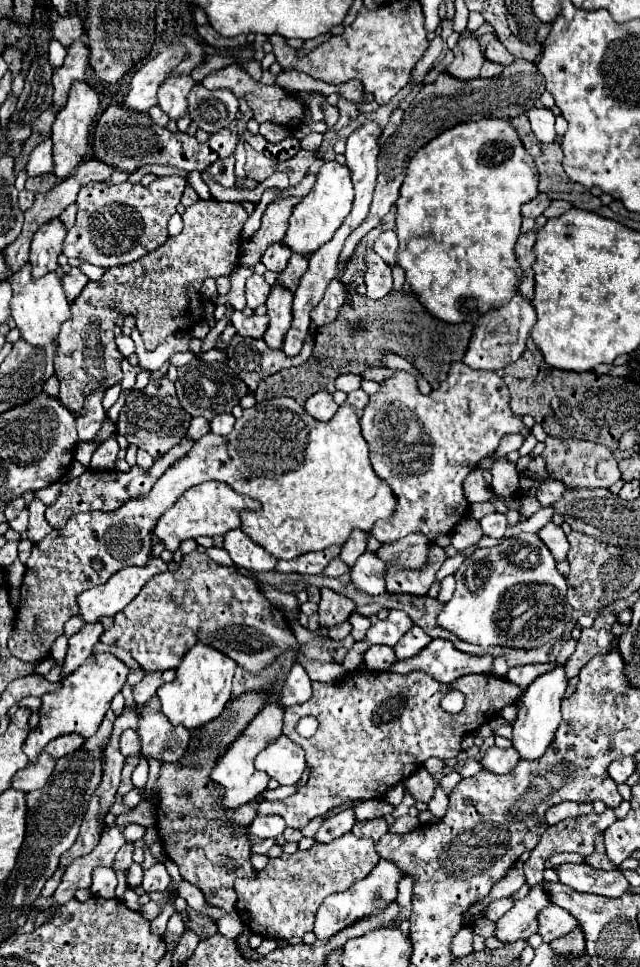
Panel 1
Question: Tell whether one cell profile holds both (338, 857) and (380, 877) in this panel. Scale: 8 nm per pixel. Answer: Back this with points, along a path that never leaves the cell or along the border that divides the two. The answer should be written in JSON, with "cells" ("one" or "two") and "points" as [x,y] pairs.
{"cells":"two","points":[[313,931],[317,912],[325,898],[331,894],[346,892],[359,880],[366,878],[381,859]]}

